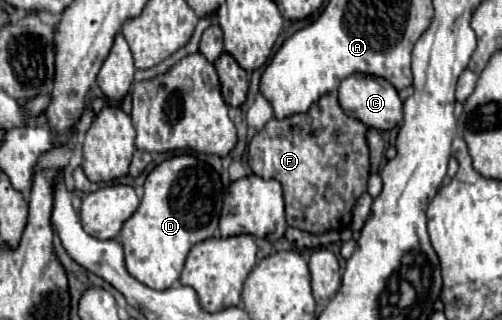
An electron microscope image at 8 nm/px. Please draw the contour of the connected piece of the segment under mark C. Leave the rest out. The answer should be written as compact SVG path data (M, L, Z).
M353 73L353 75L345 77L339 85L339 103L347 115L353 115L367 127L373 127L379 131L393 129L395 125L399 125L403 121L403 101L399 99L397 89L389 81L373 77L373 75Z

